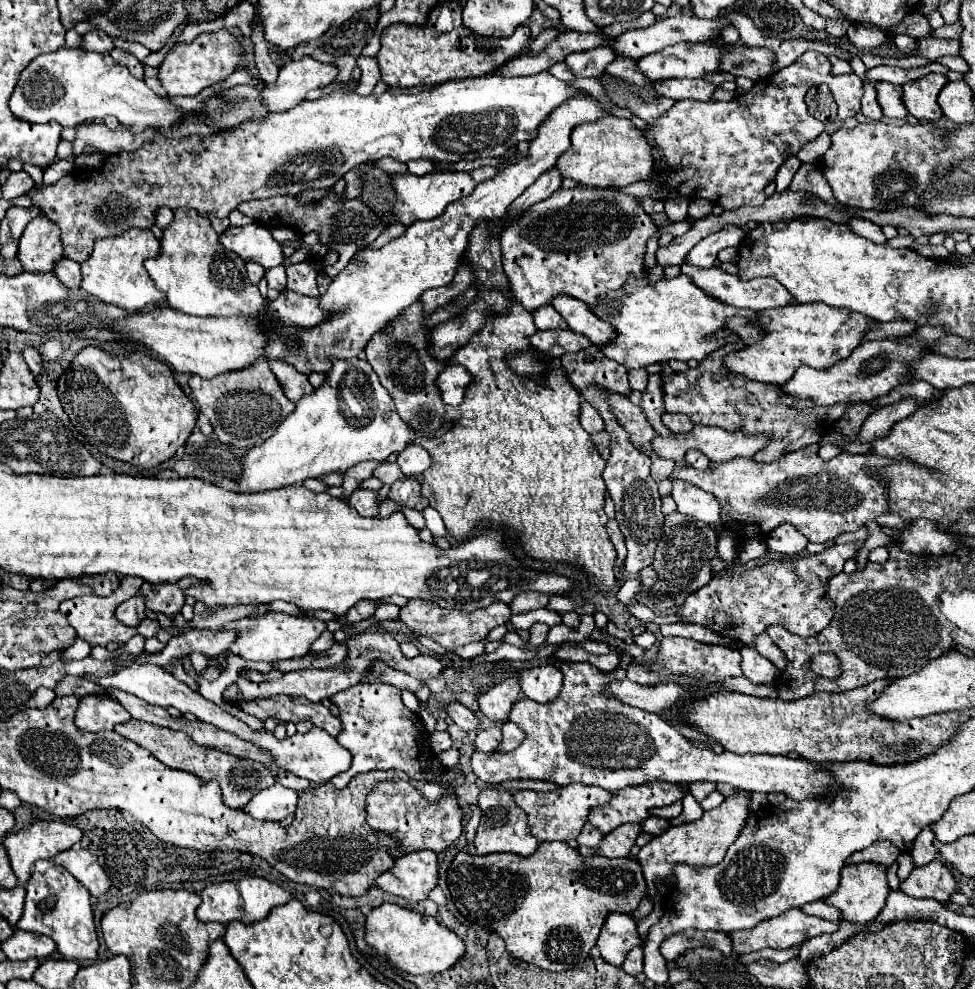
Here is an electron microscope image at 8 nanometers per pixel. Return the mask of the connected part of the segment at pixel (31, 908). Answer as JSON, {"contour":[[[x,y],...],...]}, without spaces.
{"contour":[[[37,860],[31,880],[27,882],[27,896],[25,896],[25,910],[21,920],[17,922],[19,930],[29,930],[37,934],[45,934],[55,940],[57,950],[75,962],[97,960],[99,956],[99,940],[95,932],[89,892],[69,876],[63,868],[57,868],[53,860]]]}

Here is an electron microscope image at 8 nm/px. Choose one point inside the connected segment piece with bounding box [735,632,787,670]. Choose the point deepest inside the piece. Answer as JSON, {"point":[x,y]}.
{"point":[764,645]}

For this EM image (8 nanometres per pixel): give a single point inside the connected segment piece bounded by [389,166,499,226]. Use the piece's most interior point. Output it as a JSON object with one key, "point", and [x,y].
{"point":[424,197]}

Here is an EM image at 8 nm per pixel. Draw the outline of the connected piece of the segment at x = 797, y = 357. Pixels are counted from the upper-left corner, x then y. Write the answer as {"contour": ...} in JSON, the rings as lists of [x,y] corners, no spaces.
{"contour":[[[821,302],[771,308],[757,312],[749,322],[761,332],[761,338],[727,354],[723,360],[731,374],[741,374],[765,384],[785,384],[803,364],[821,370],[833,366],[833,362],[849,356],[861,344],[863,334],[871,326],[871,320],[857,312],[843,312],[843,308],[833,308]]]}

